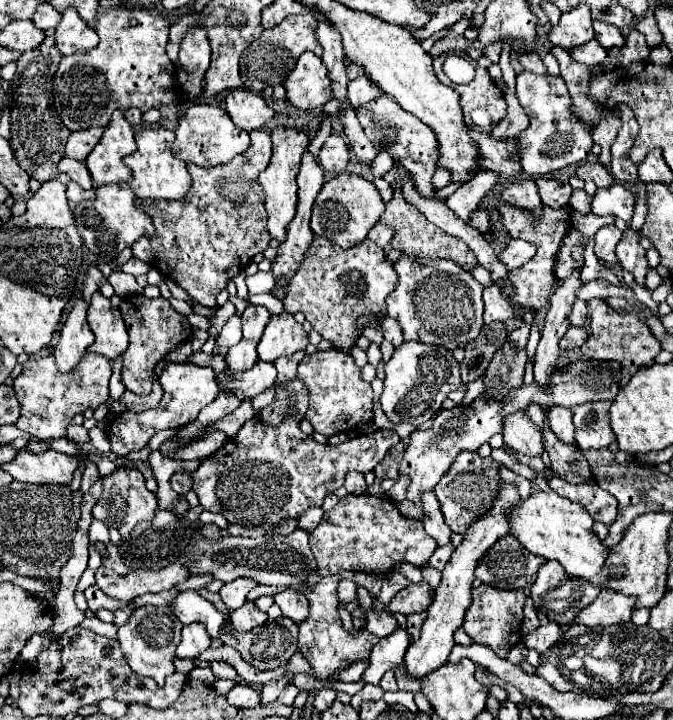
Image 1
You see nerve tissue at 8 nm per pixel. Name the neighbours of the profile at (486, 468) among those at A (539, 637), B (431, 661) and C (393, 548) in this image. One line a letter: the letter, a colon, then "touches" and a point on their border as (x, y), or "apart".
A: apart
B: touches (488, 511)
C: apart

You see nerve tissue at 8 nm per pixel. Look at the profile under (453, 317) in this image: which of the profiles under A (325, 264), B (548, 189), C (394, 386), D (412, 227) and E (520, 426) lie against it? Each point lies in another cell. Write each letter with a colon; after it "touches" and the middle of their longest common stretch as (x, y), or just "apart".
A: touches (393, 290)
B: apart
C: touches (430, 344)
D: touches (438, 258)
E: apart

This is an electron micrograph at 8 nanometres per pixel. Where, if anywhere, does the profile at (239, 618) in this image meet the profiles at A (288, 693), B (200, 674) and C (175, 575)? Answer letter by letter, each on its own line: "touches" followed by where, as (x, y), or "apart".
A: apart
B: apart
C: apart

